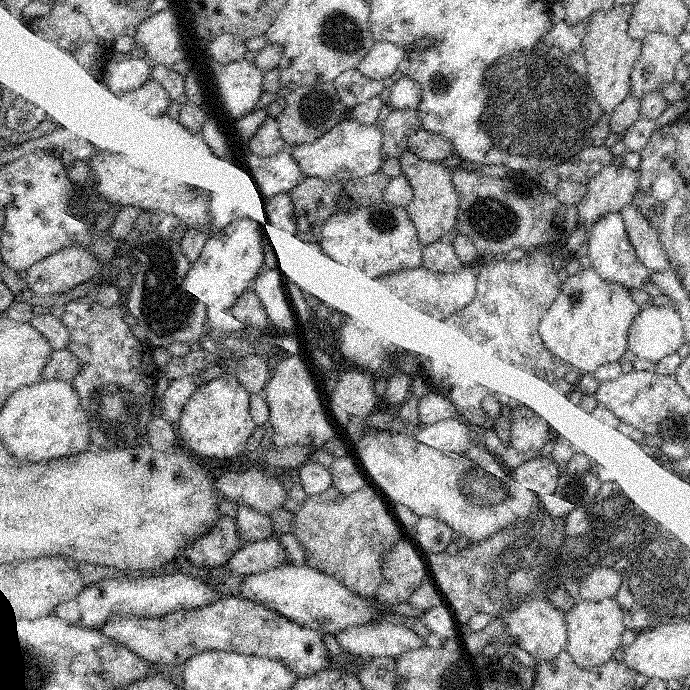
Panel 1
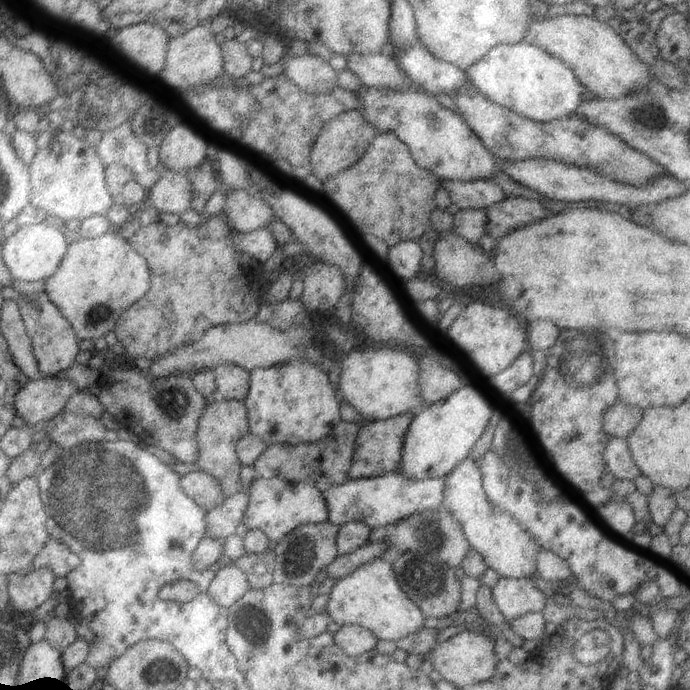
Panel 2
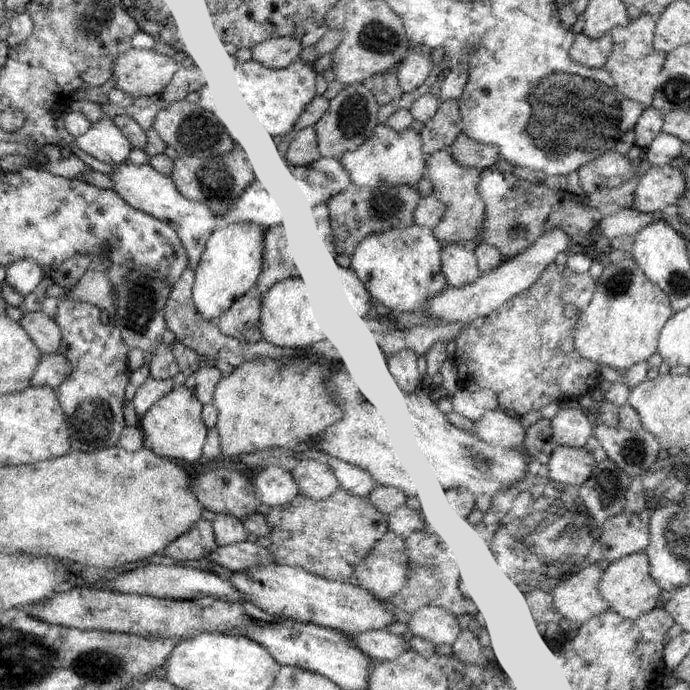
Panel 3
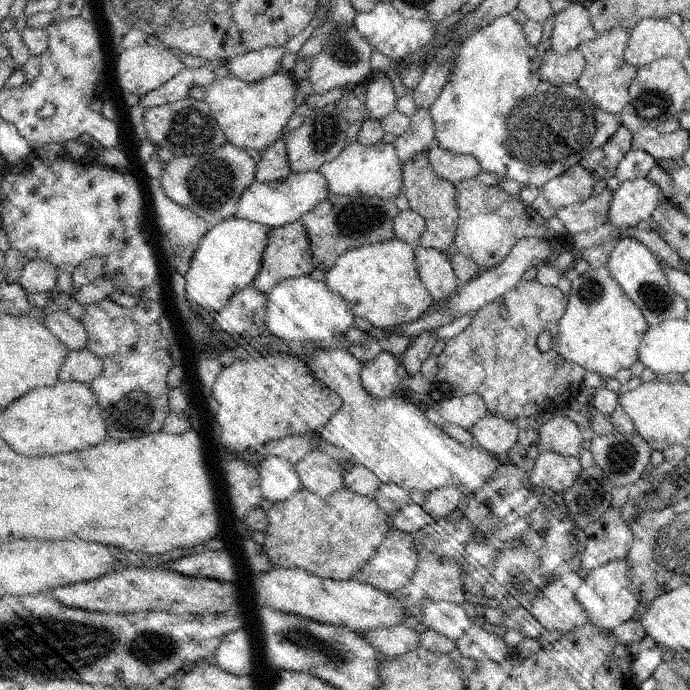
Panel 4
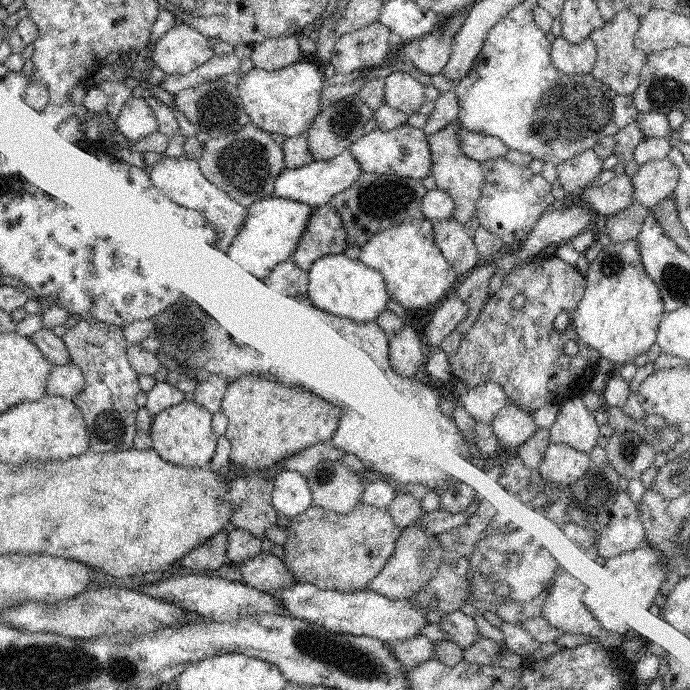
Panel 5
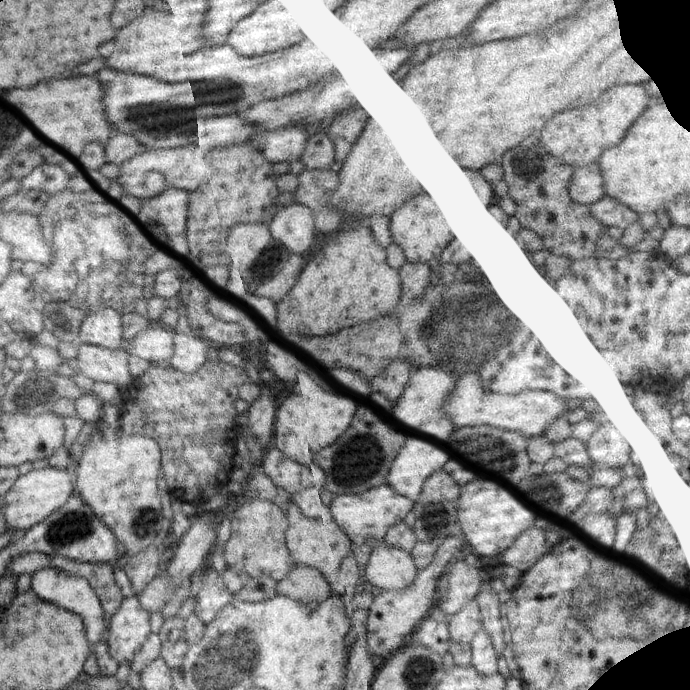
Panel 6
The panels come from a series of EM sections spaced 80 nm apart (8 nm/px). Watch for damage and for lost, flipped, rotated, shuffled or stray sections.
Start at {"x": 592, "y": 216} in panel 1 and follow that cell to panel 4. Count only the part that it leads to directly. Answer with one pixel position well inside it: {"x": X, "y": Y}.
{"x": 632, "y": 201}

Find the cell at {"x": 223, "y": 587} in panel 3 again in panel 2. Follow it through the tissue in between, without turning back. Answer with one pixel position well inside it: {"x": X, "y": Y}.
{"x": 559, "y": 181}

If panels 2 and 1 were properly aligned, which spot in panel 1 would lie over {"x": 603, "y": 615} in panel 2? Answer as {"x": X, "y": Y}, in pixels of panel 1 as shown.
{"x": 20, "y": 146}

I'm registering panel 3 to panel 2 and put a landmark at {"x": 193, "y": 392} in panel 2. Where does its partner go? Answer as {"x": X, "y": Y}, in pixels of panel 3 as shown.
{"x": 498, "y": 243}

